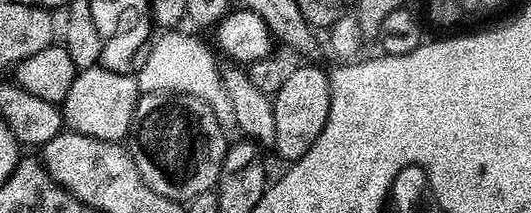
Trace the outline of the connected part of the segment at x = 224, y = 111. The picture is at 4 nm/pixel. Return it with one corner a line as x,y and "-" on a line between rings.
163,32
162,38
158,37
149,46
149,49
151,48
150,54
147,55
142,70
137,70
136,73
139,90
143,94
183,93
184,95
192,95
206,103
207,107
216,115
218,122
222,124
223,130
233,130
235,124
232,115
232,102
228,100
228,91
224,91
222,69
214,59
214,57
216,58
215,52
209,44
206,46
200,38
182,32

